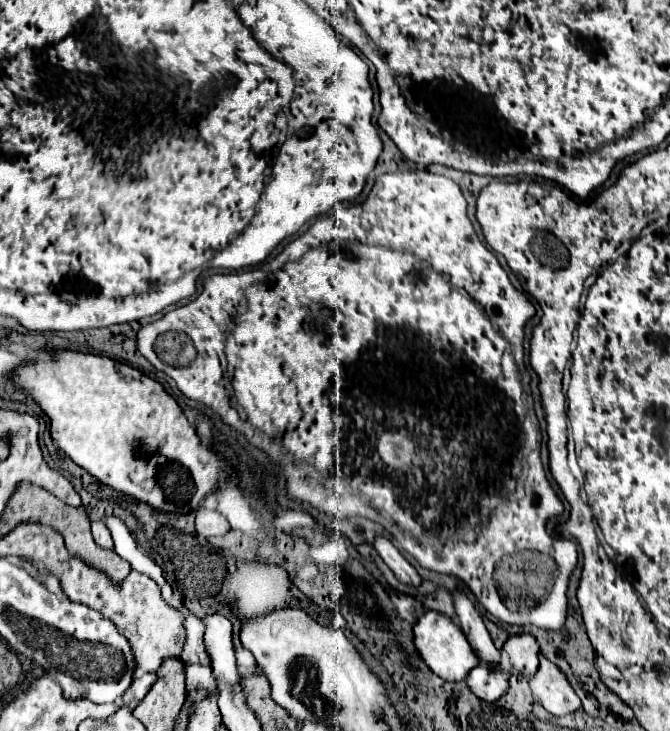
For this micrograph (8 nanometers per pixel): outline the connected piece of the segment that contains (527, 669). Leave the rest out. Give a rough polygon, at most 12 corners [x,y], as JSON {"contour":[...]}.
{"contour":[[532,632],[514,634],[504,650],[514,670],[532,676],[540,644]]}

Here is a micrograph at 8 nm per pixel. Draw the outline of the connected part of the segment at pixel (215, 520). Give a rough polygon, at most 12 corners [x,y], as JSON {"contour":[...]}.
{"contour":[[200,508],[200,536],[224,536],[230,528],[220,512]]}

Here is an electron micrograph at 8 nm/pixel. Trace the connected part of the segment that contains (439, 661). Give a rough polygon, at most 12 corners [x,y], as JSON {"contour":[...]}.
{"contour":[[436,610],[414,626],[424,662],[448,682],[480,664],[458,622]]}

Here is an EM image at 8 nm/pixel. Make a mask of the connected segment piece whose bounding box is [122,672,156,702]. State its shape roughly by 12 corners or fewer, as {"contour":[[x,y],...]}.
{"contour":[[154,672],[138,674],[132,686],[122,696],[124,702],[130,698],[142,700],[144,694],[156,682]]}

